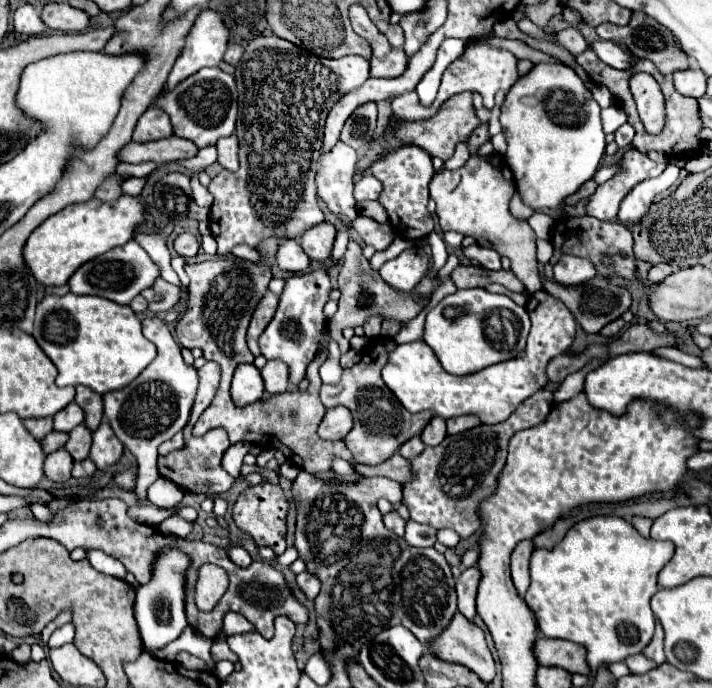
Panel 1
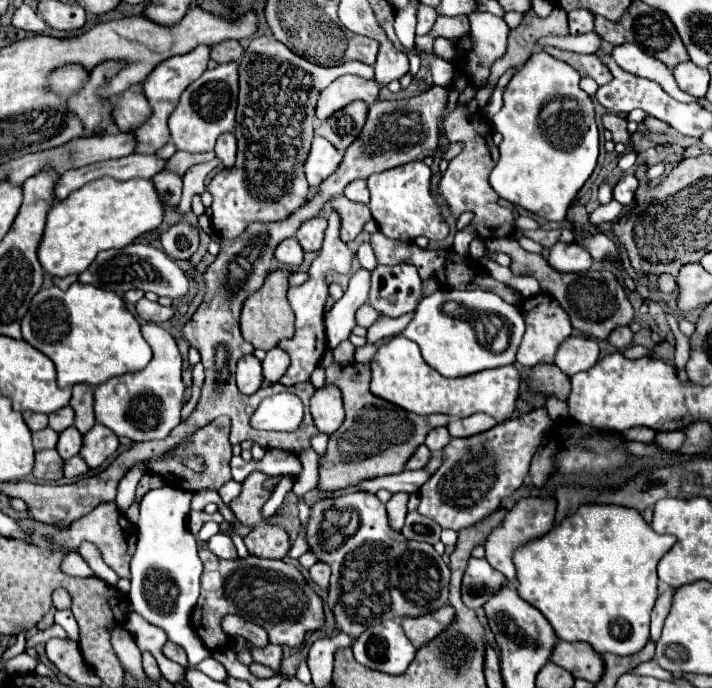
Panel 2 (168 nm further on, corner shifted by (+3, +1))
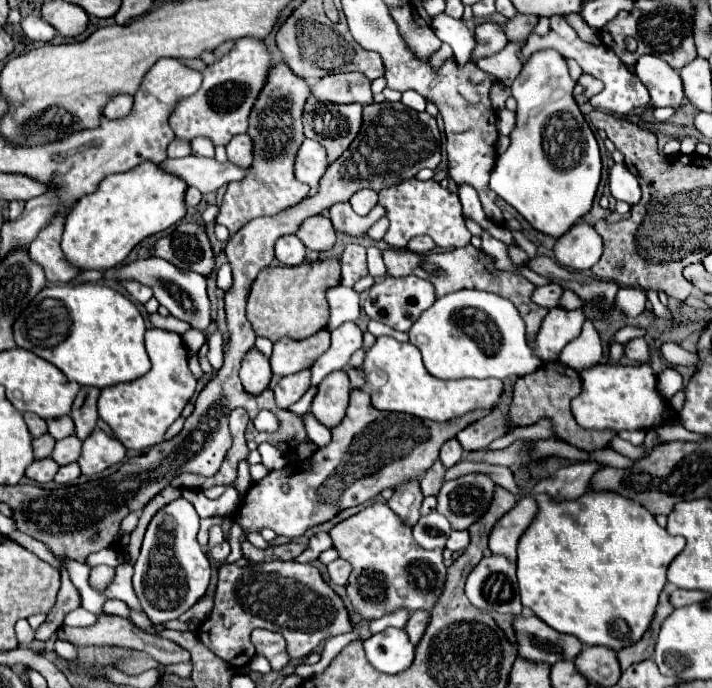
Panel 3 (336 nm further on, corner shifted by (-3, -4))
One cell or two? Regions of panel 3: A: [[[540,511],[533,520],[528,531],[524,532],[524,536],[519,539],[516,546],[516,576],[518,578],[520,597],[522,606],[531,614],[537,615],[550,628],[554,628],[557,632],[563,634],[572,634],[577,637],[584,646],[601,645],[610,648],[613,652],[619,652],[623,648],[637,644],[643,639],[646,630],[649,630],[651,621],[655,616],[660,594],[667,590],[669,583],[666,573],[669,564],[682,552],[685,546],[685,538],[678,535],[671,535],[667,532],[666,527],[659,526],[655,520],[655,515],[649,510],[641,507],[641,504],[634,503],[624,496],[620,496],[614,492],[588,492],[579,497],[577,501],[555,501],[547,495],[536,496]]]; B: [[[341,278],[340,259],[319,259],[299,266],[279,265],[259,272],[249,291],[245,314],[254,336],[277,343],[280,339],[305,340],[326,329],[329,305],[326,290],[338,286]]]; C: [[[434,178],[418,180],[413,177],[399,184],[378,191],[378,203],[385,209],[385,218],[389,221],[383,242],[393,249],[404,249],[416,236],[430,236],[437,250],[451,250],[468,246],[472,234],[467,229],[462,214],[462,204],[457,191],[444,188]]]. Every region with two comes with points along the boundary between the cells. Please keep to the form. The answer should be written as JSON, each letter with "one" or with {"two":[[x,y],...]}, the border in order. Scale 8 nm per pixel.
{"A":"one","B":"one","C":"one"}

